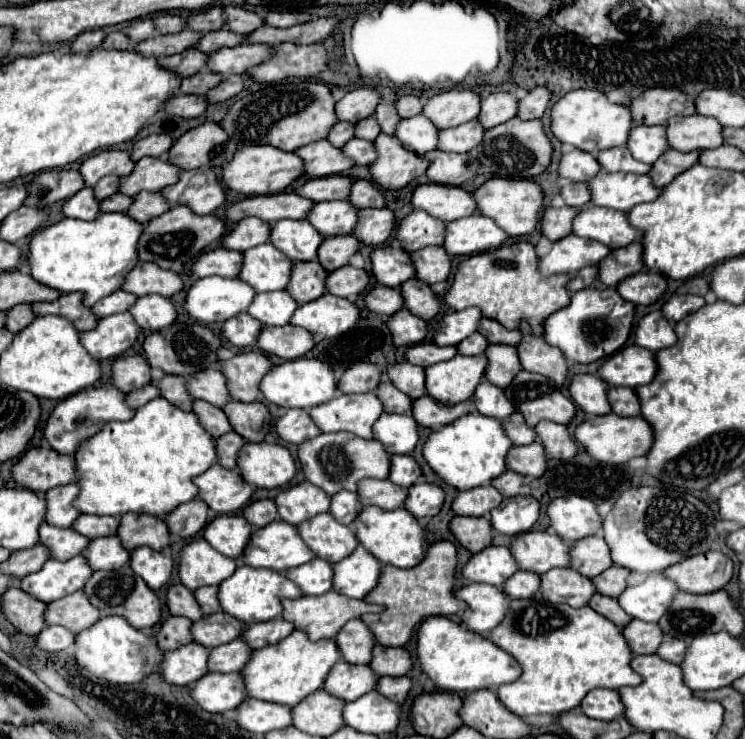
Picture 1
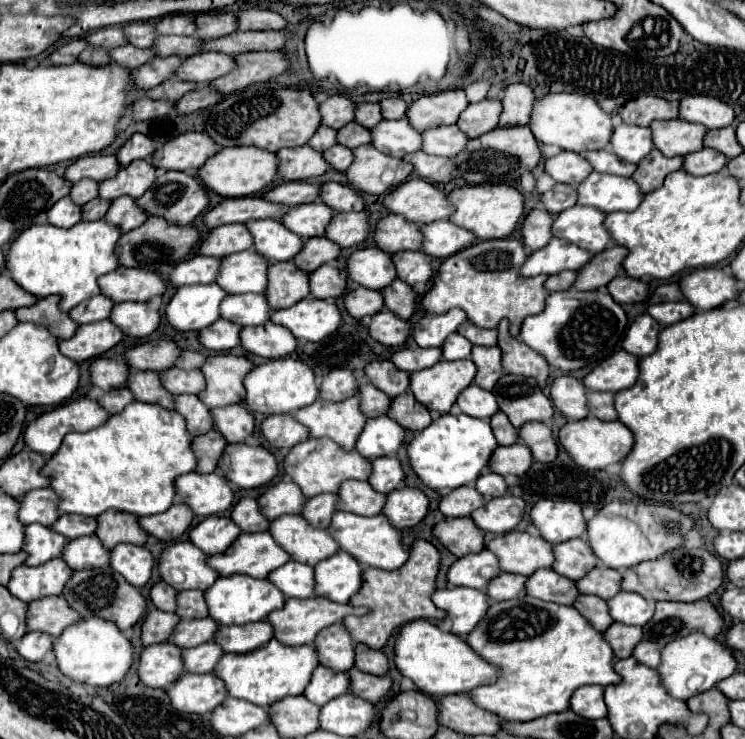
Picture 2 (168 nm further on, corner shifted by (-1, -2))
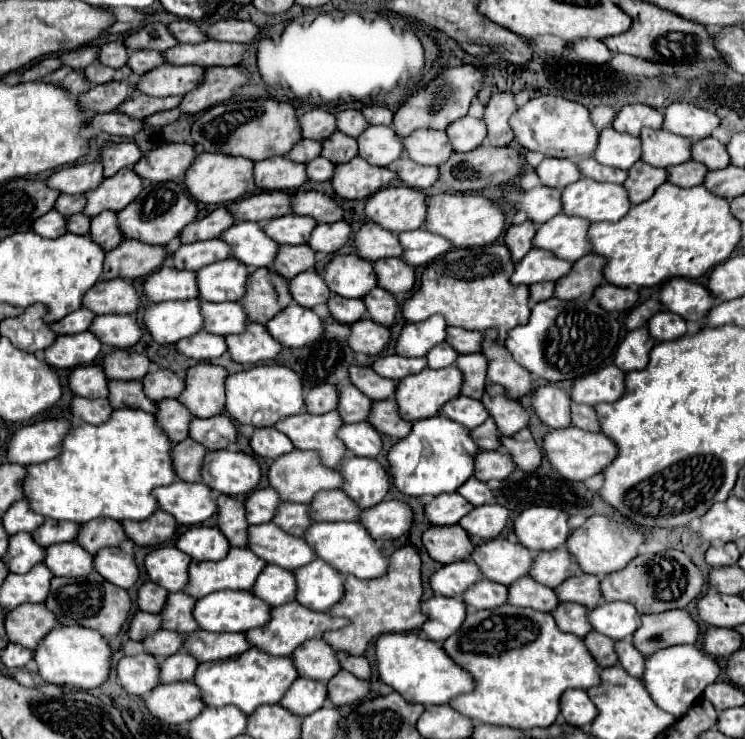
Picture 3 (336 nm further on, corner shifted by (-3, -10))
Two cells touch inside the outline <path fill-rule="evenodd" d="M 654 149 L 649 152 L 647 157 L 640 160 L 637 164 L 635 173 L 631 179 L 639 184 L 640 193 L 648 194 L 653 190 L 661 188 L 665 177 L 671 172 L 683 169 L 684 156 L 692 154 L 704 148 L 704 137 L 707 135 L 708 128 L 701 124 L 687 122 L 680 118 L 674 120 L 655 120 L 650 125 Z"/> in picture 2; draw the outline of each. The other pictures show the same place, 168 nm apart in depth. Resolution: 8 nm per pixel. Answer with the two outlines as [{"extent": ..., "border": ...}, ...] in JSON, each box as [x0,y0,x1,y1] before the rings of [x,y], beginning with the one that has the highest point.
[{"extent":[650,120,708,156],"border":[[[655,120],[650,125],[654,148],[664,156],[687,156],[704,148],[708,128],[701,124],[674,120]]]},{"extent":[631,148,684,194],"border":[[[654,148],[647,157],[639,161],[631,179],[639,184],[640,193],[648,194],[648,192],[661,188],[668,174],[683,169],[683,161],[684,156],[669,158]]]}]

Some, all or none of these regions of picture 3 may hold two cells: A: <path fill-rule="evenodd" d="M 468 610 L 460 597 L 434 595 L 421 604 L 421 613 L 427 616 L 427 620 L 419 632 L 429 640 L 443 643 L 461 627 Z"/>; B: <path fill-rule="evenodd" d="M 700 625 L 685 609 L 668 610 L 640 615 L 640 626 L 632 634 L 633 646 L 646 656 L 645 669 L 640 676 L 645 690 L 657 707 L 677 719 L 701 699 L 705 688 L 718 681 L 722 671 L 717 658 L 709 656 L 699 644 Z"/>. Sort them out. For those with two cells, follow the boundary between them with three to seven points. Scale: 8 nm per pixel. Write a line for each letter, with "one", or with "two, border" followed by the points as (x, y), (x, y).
A: one
B: two, border (698, 644), (681, 643), (668, 645), (646, 656)

